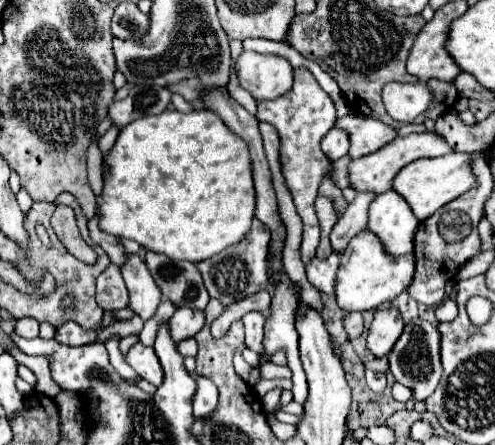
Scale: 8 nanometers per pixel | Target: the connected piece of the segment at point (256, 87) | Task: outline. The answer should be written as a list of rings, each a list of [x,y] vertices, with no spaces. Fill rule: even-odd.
[[[243,51],[237,59],[239,83],[255,99],[275,99],[293,85],[293,65],[281,55]]]

